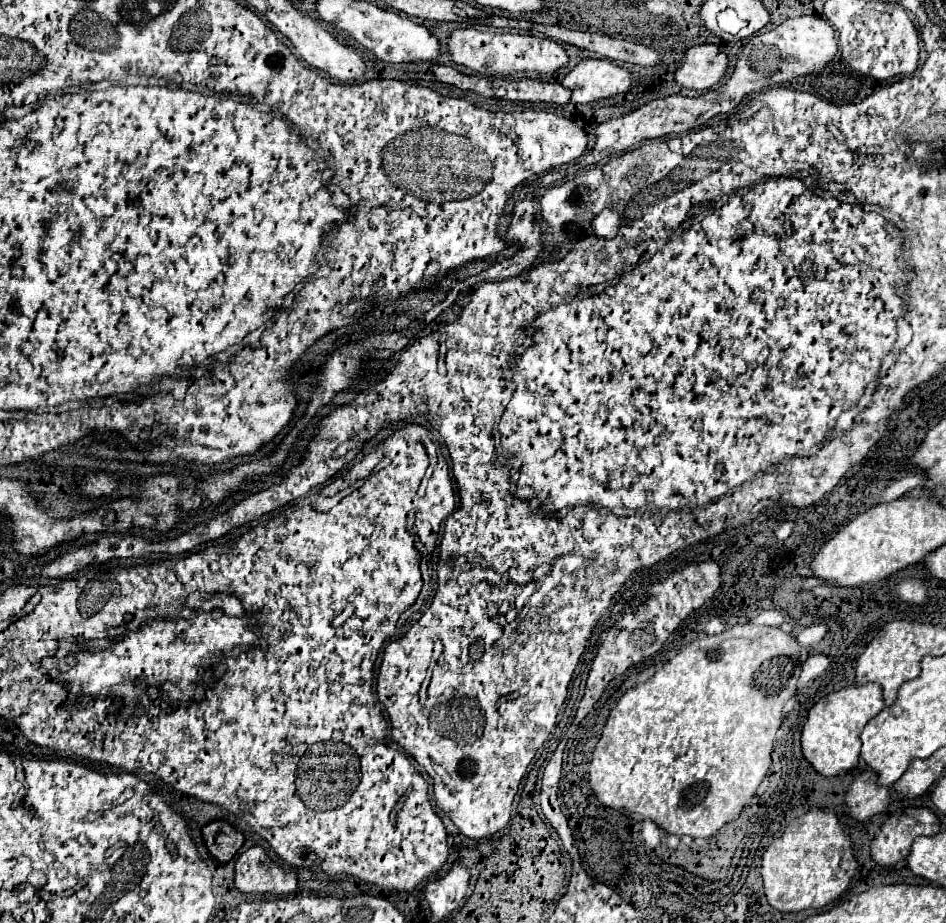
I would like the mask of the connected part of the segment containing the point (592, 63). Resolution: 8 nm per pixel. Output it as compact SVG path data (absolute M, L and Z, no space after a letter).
M585 59L565 75L563 87L573 91L571 103L587 105L631 91L637 81L631 73L607 59Z

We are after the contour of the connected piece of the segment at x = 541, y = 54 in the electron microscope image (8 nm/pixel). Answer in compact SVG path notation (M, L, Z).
M475 27L457 29L451 33L449 53L457 65L463 65L483 77L517 77L531 71L539 75L555 75L561 67L569 63L567 51L551 39L515 33L489 33Z

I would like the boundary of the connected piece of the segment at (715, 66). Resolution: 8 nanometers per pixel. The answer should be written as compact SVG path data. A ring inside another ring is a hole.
M697 45L685 53L681 67L675 73L675 81L689 89L707 91L717 85L729 69L727 55L715 45Z

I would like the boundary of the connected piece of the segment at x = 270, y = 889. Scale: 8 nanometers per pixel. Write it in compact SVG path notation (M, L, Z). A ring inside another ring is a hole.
M253 845L249 847L245 853L241 853L235 861L235 887L243 893L271 893L275 897L281 895L289 895L295 891L297 887L297 873L281 867L279 863L275 863L261 845Z

